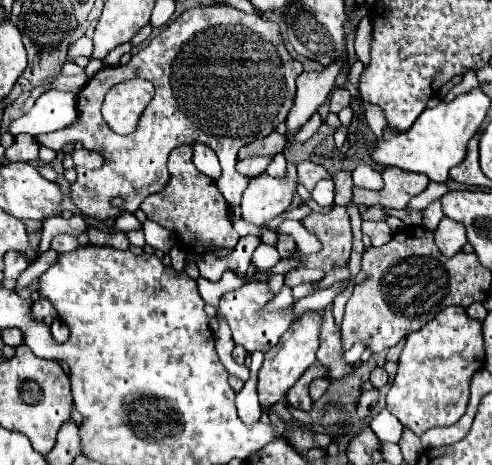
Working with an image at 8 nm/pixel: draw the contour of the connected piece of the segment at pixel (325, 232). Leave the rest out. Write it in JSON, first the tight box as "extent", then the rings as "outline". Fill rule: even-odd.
{"extent":[297,206,351,274],"outline":[[[333,206],[327,214],[309,214],[301,224],[319,238],[321,252],[301,254],[297,268],[317,268],[329,274],[335,266],[345,266],[351,254],[351,222],[347,206]]]}

